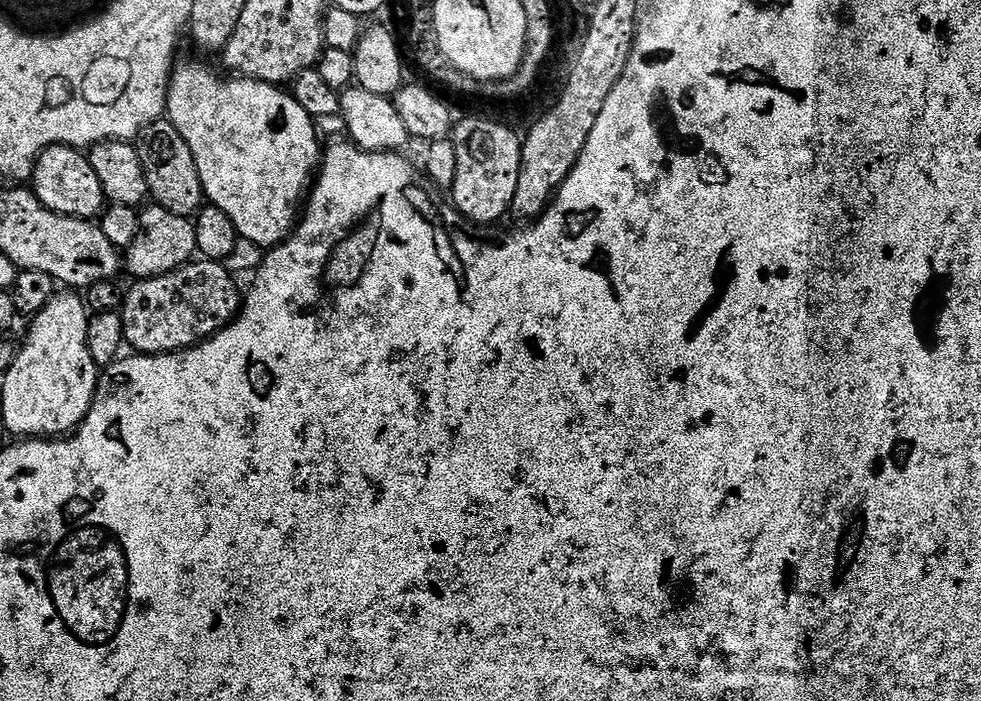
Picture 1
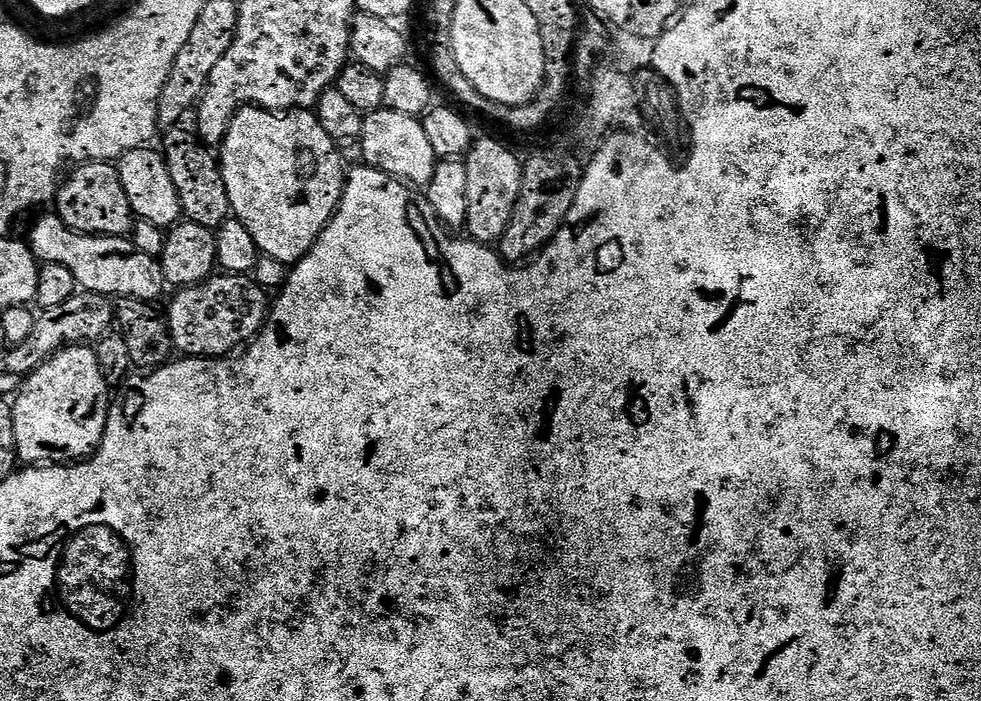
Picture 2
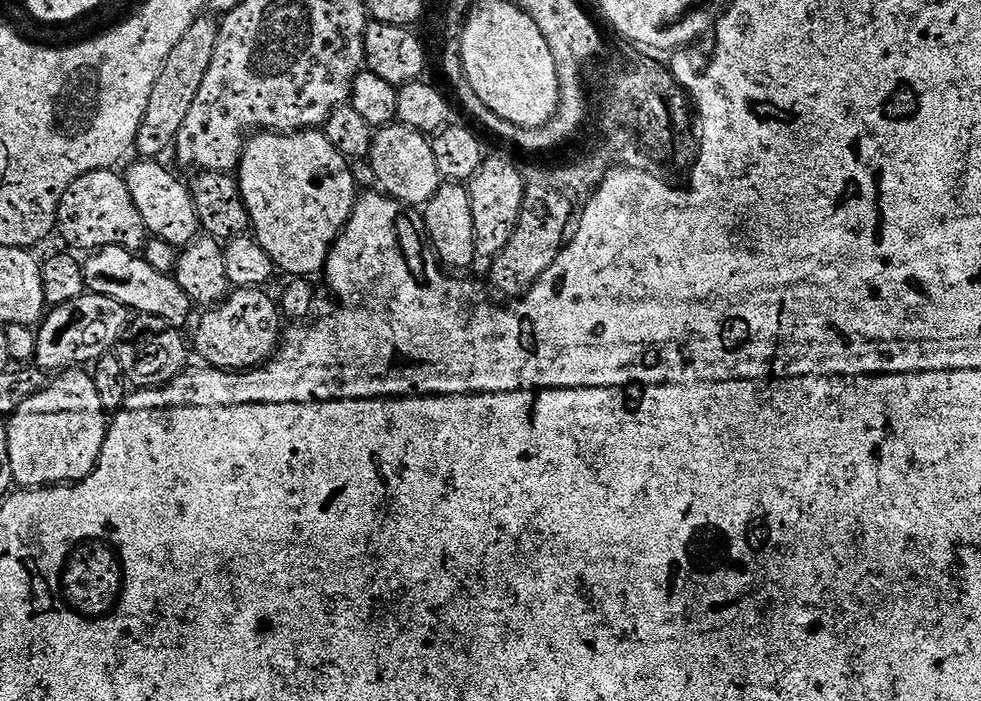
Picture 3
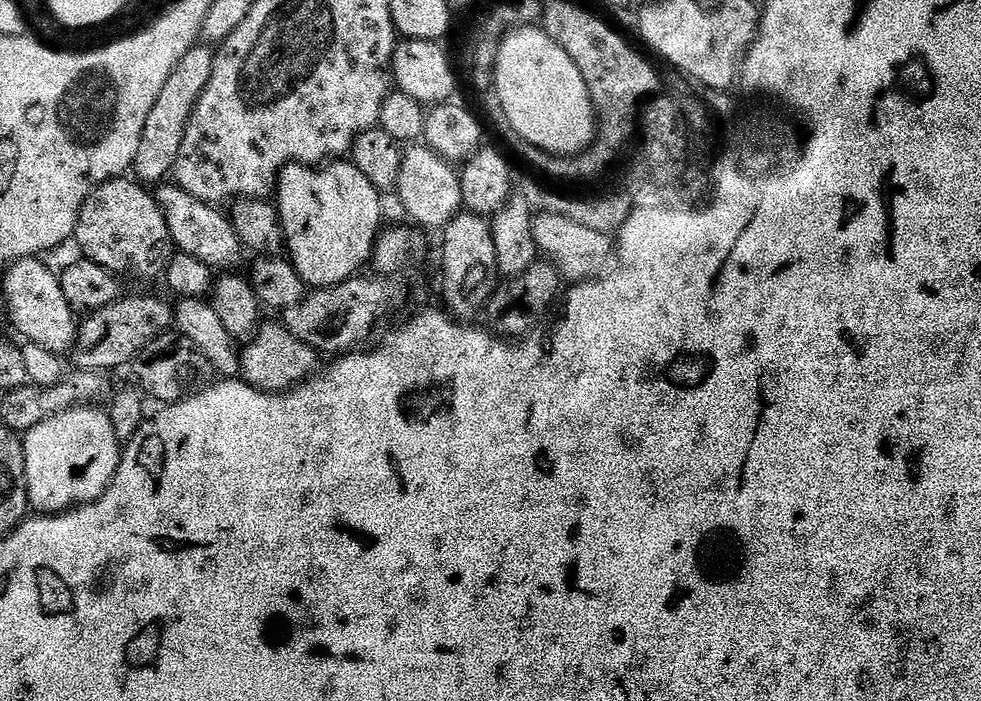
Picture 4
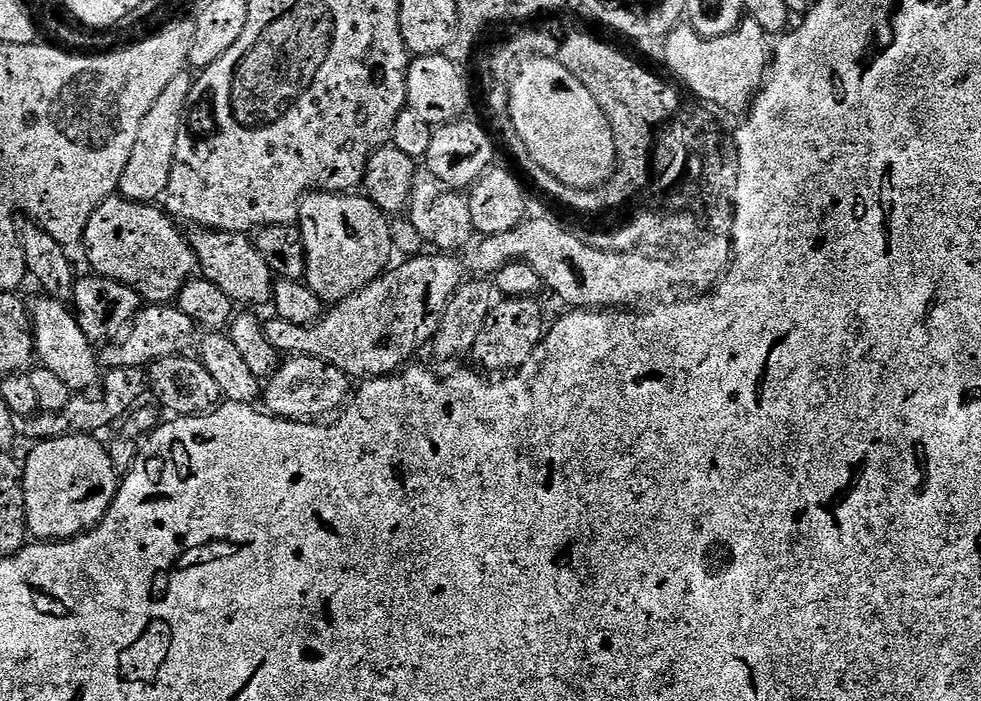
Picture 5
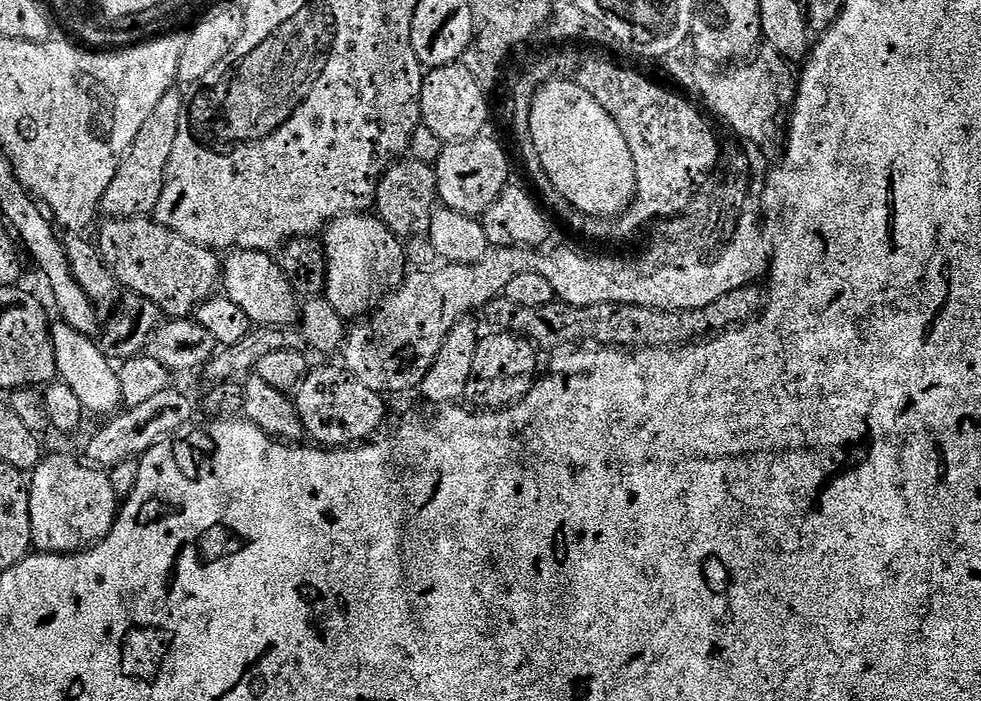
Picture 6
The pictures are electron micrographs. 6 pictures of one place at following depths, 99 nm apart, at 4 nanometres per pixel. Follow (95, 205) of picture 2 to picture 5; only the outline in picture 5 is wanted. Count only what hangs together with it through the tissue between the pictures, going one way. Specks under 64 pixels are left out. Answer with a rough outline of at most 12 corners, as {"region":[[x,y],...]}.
{"region":[[104,200],[82,248],[97,276],[172,304],[198,272],[155,203]]}

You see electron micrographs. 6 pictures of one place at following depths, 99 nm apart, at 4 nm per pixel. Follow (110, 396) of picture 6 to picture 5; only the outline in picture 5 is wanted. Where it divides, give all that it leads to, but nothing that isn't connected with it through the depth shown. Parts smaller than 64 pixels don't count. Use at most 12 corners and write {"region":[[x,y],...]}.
{"region":[[67,303],[30,308],[35,355],[71,390],[101,383],[102,364]]}

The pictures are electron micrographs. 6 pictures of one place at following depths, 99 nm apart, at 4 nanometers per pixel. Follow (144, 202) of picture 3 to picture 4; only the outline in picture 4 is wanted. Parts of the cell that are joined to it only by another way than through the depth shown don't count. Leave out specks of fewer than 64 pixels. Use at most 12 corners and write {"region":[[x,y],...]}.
{"region":[[181,188],[155,193],[173,245],[212,270],[242,245],[231,219]]}

